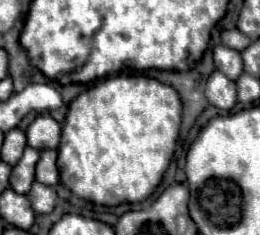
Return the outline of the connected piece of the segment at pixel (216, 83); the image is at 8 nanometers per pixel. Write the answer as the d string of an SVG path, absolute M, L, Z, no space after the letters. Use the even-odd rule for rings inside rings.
M213 71L207 79L207 87L205 87L205 97L211 105L219 107L219 109L231 109L237 103L237 95L235 95L235 83L231 79L227 79L221 71Z

